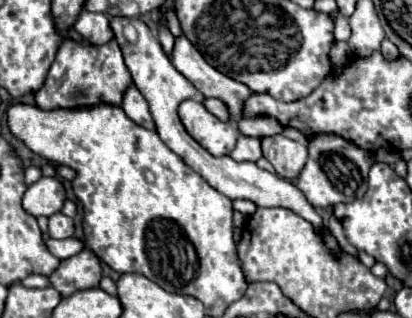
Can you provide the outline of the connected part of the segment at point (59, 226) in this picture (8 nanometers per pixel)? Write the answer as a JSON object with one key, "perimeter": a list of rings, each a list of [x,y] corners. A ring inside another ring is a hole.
{"perimeter":[[[54,213],[48,223],[48,233],[52,239],[68,239],[74,233],[74,221],[62,213]]]}

